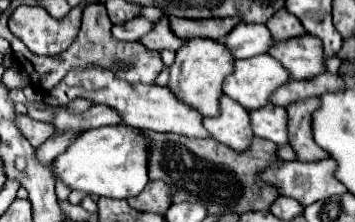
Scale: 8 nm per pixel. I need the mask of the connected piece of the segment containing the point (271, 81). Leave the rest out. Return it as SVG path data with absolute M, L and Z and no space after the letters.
M270 55L236 59L234 69L224 81L224 93L252 111L268 103L270 93L290 79L288 71Z

